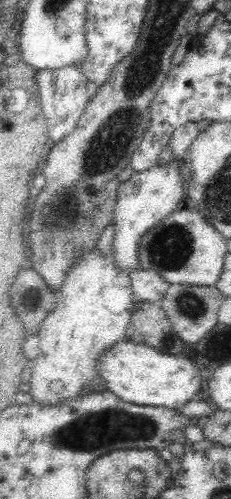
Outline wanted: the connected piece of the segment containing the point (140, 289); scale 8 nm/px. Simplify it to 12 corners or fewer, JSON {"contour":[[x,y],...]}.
{"contour":[[153,270],[129,273],[136,301],[161,303],[170,283]]}

